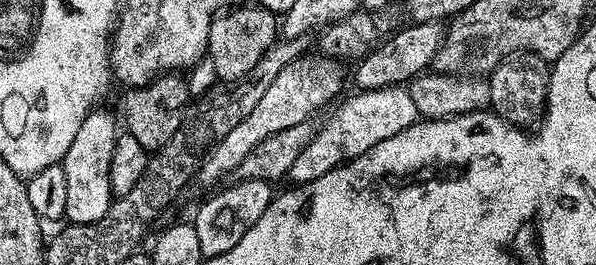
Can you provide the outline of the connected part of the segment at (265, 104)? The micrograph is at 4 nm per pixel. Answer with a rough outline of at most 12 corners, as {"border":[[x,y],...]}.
{"border":[[325,55],[288,63],[256,108],[210,148],[197,184],[217,186],[252,147],[313,118],[342,89]]}

